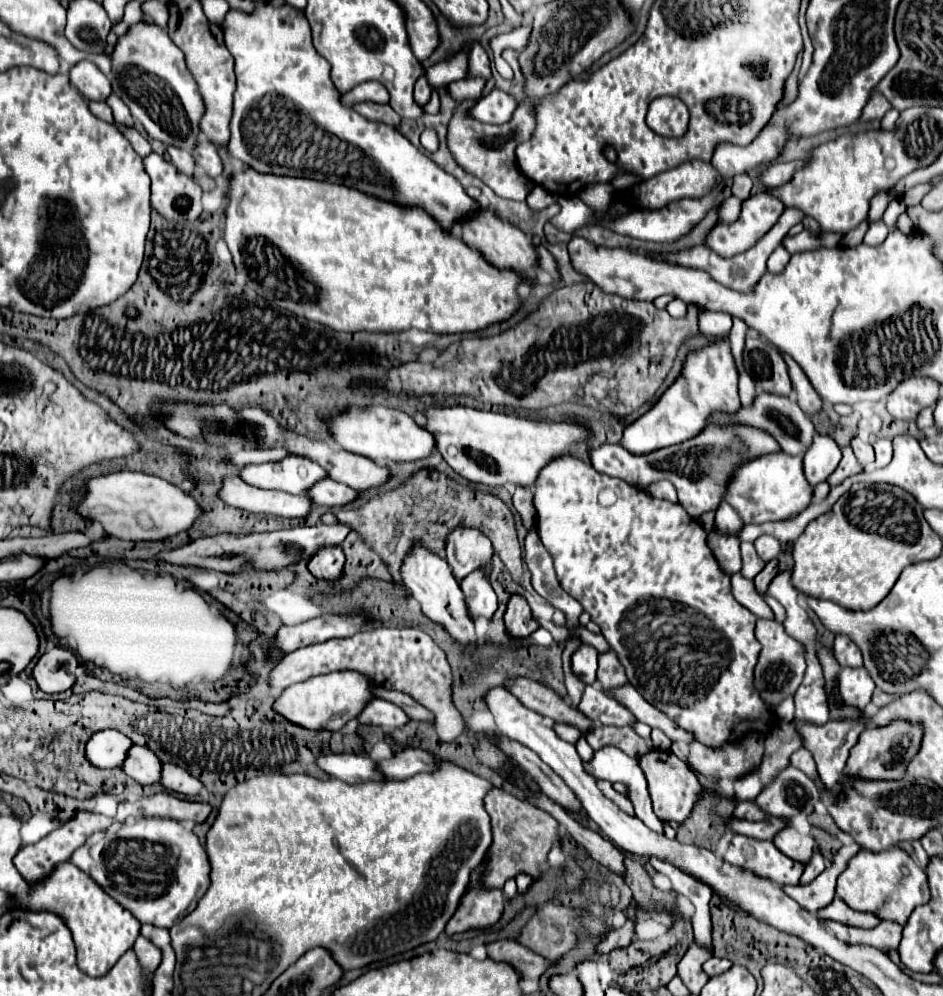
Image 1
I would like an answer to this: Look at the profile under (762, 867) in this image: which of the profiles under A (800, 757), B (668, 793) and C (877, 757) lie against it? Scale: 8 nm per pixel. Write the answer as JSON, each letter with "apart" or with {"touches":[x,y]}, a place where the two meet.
{"A":"apart","B":"apart","C":"apart"}

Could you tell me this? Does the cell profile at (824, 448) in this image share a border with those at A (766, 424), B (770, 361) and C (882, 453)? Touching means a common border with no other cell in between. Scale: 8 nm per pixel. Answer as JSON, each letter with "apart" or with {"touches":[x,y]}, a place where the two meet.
{"A":{"touches":[810,445]},"B":"apart","C":"apart"}

